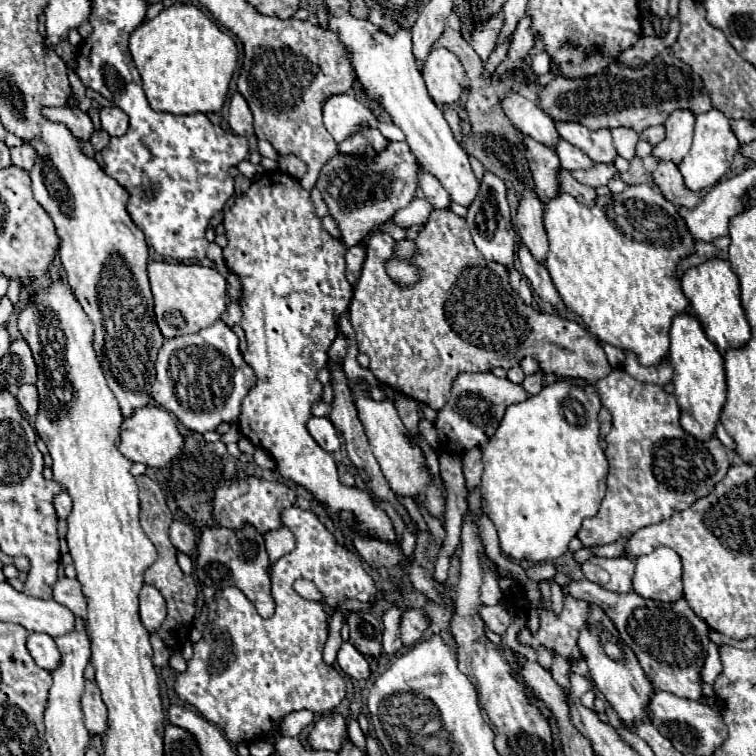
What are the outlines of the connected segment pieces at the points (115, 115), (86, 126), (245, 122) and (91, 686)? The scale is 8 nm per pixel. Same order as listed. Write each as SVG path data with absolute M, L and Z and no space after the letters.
M103 107L101 109L101 125L109 135L123 135L129 129L129 117L119 107Z
M51 107L51 109L43 109L43 115L51 121L59 121L59 123L65 123L71 133L83 141L91 141L93 133L95 133L95 127L93 127L93 121L87 113L83 113L81 109L77 107L63 107L63 109L57 109L57 107Z
M235 93L231 97L229 105L229 125L231 129L241 137L253 137L253 113L243 99L241 93Z
M85 681L81 709L83 709L85 725L91 737L103 737L103 733L107 731L107 709L101 701L101 693L95 681Z

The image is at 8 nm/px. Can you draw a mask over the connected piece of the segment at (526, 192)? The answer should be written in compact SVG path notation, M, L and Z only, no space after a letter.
M523 189L515 217L515 229L533 257L545 261L549 245L543 229L543 203L539 201L535 189Z

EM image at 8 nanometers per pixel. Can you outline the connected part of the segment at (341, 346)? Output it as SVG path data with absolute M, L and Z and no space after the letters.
M339 333L339 337L337 337L337 339L333 341L333 345L329 347L329 355L331 355L331 359L335 359L335 361L343 361L345 353L347 353L347 337L345 337L343 333Z

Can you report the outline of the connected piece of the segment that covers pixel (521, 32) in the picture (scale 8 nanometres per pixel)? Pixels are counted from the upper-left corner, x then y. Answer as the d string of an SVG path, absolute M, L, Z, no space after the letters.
M527 13L521 17L517 29L515 29L515 37L513 37L513 43L511 43L511 49L507 53L507 59L499 65L497 69L497 77L501 77L505 71L513 71L517 61L527 55L527 51L531 51L533 47L533 33L531 33L531 17L527 17Z

